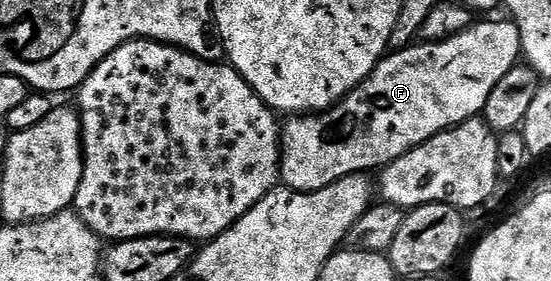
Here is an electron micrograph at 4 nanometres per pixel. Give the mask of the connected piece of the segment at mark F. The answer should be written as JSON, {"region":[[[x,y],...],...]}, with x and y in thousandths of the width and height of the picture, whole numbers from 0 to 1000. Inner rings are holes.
{"region":[[[902,68],[868,71],[873,75],[868,89],[866,78],[853,85],[849,103],[809,132],[804,146],[751,153],[739,174],[722,174],[708,185],[691,206],[690,224],[673,253],[673,267],[666,267],[666,281],[659,281],[659,295],[652,295],[644,306],[621,359],[613,359],[612,370],[599,381],[599,388],[590,391],[586,402],[526,413],[523,427],[519,427],[525,434],[515,434],[510,466],[508,641],[514,648],[515,669],[528,673],[534,687],[563,687],[564,680],[579,680],[586,665],[593,665],[601,651],[608,651],[615,637],[623,637],[639,616],[668,619],[672,612],[670,601],[690,609],[717,566],[724,566],[731,552],[744,544],[753,523],[775,509],[775,495],[797,480],[804,463],[822,459],[848,423],[878,406],[884,352],[891,342],[891,324],[898,324],[898,295],[906,295],[906,281],[913,281],[913,267],[920,267],[920,253],[927,253],[933,231],[940,228],[942,206],[947,199],[944,117],[938,107],[936,85],[924,68],[918,68],[918,75],[895,71]]]}

